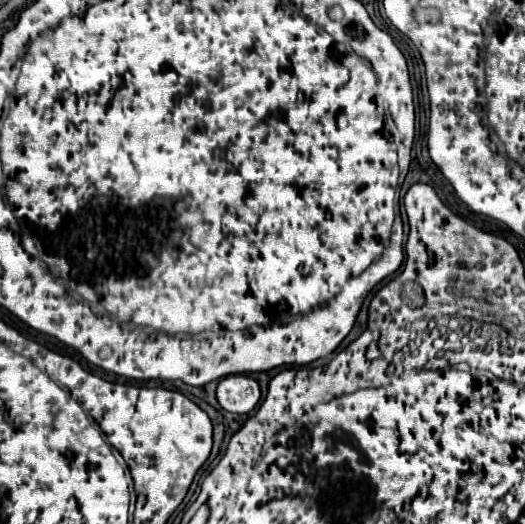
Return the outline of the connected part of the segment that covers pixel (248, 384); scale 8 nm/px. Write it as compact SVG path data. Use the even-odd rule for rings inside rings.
M226 376L218 384L216 398L224 410L234 414L246 414L260 400L260 386L250 376Z

